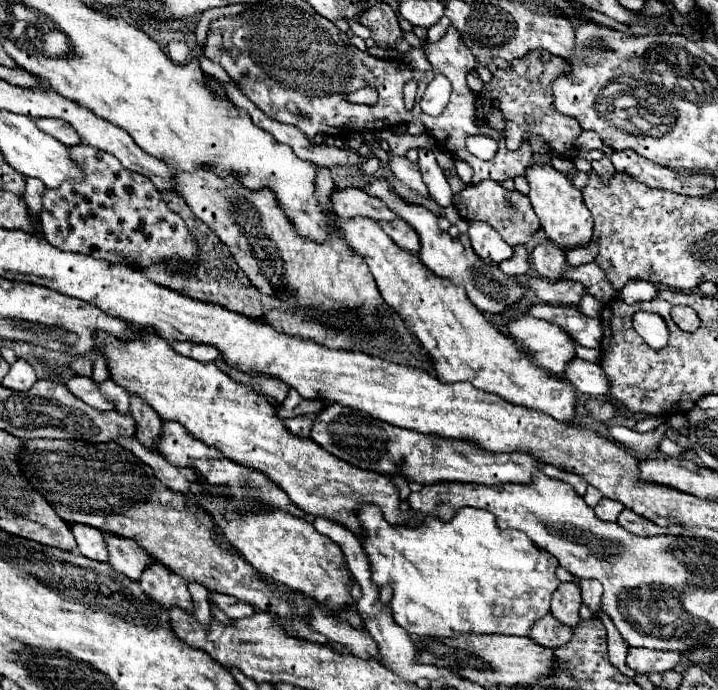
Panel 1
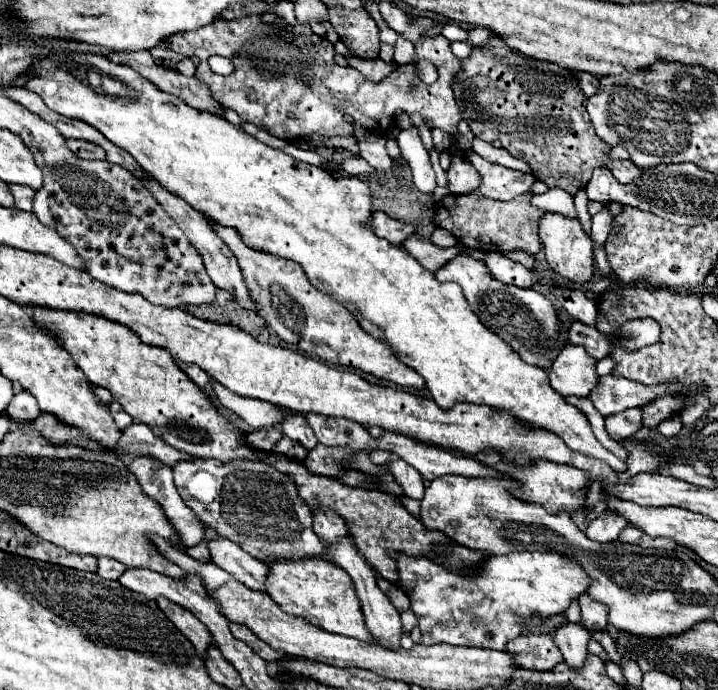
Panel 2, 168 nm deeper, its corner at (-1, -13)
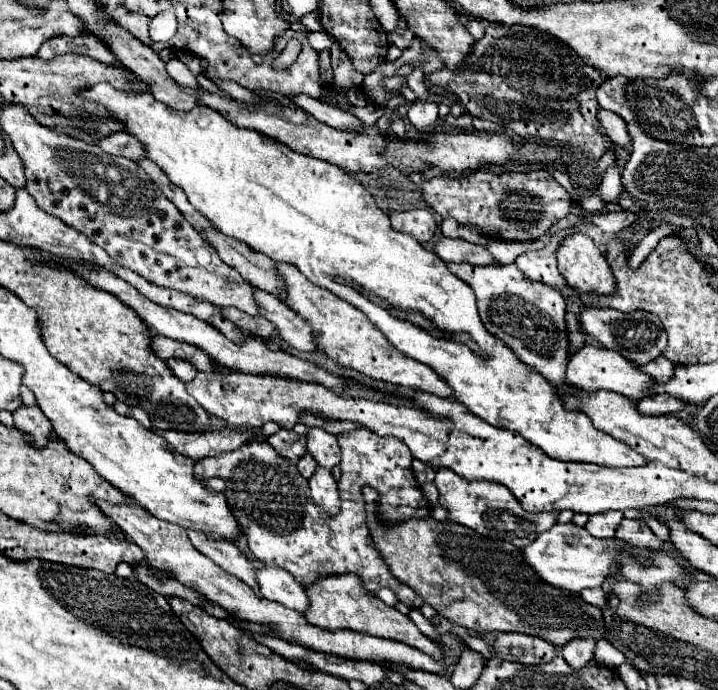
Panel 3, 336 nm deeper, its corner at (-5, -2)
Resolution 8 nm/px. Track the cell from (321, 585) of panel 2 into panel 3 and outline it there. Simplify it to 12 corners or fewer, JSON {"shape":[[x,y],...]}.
{"shape":[[353,573],[305,585],[311,625],[407,643],[439,645],[387,607]]}

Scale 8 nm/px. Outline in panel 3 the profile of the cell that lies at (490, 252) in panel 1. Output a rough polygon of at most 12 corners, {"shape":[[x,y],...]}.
{"shape":[[577,225],[561,229],[541,251],[515,259],[523,275],[559,291],[571,289],[557,271],[555,247]]}

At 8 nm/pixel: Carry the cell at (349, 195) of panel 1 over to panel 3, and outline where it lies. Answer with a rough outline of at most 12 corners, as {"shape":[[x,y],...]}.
{"shape":[[427,209],[393,211],[391,227],[427,243],[437,221]]}

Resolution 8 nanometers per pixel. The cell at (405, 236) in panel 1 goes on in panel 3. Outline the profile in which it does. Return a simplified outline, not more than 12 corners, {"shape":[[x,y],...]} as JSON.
{"shape":[[445,235],[433,243],[443,263],[497,263],[483,245]]}

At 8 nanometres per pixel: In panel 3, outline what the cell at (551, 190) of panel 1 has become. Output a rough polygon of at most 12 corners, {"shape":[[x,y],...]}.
{"shape":[[583,233],[557,247],[559,273],[577,293],[615,293],[611,269]]}

